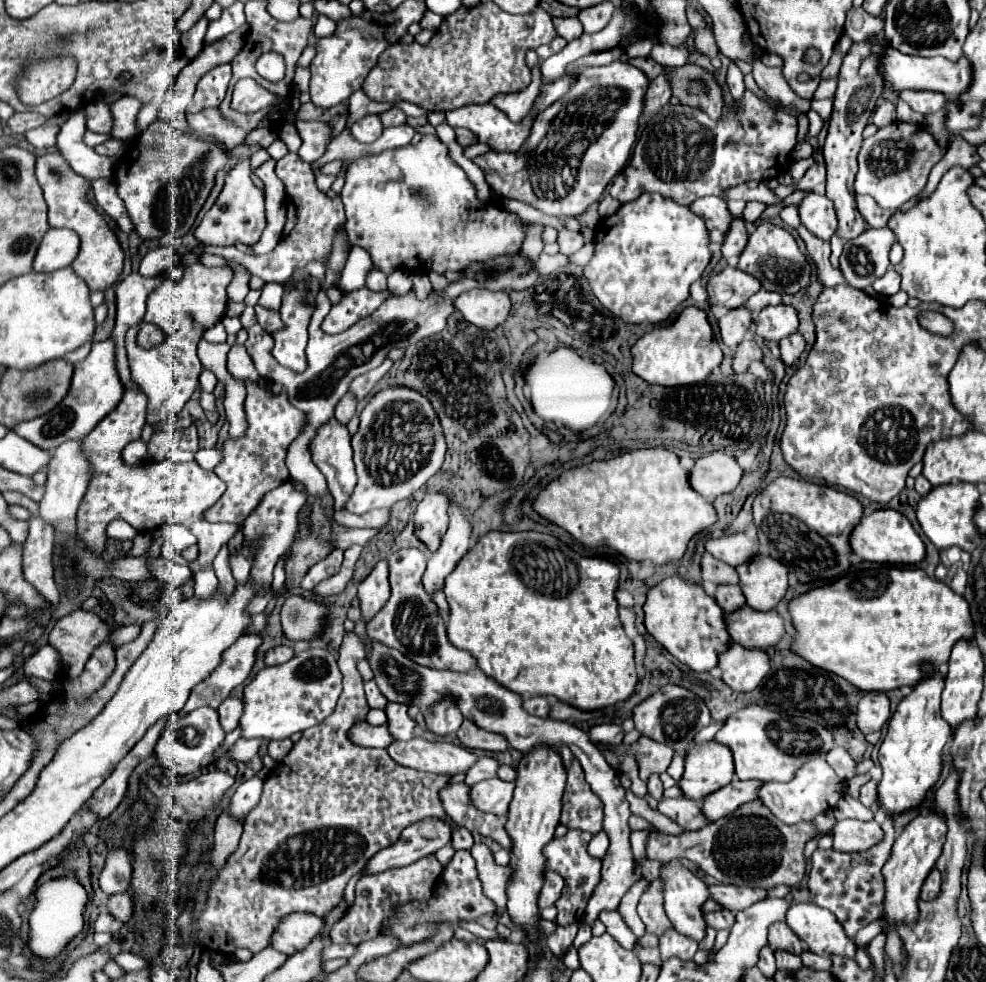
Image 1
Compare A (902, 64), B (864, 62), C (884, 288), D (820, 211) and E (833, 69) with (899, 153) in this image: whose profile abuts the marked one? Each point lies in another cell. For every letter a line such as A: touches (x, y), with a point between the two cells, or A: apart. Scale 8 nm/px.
A: apart
B: touches (857, 168)
C: apart
D: apart
E: apart

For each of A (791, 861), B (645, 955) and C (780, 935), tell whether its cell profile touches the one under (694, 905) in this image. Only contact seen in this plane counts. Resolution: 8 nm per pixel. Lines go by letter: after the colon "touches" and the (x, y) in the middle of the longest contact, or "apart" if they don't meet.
A: touches (669, 860)
B: apart
C: apart

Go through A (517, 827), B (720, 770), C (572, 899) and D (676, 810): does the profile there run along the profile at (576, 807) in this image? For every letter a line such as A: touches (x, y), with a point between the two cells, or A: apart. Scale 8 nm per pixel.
A: touches (563, 792)
B: apart
C: touches (582, 830)
D: apart

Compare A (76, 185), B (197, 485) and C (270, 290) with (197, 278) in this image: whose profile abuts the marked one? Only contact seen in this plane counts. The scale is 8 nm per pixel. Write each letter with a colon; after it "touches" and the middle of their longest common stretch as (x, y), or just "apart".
A: apart
B: touches (130, 373)
C: apart

